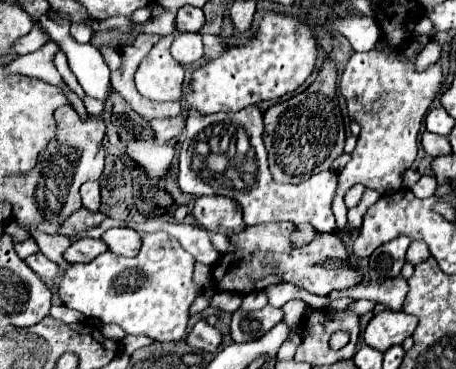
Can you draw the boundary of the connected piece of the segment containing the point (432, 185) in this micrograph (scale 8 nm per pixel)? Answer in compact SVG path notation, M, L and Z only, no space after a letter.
M432 174L423 175L410 191L420 199L428 198L434 195L437 188L437 181Z

